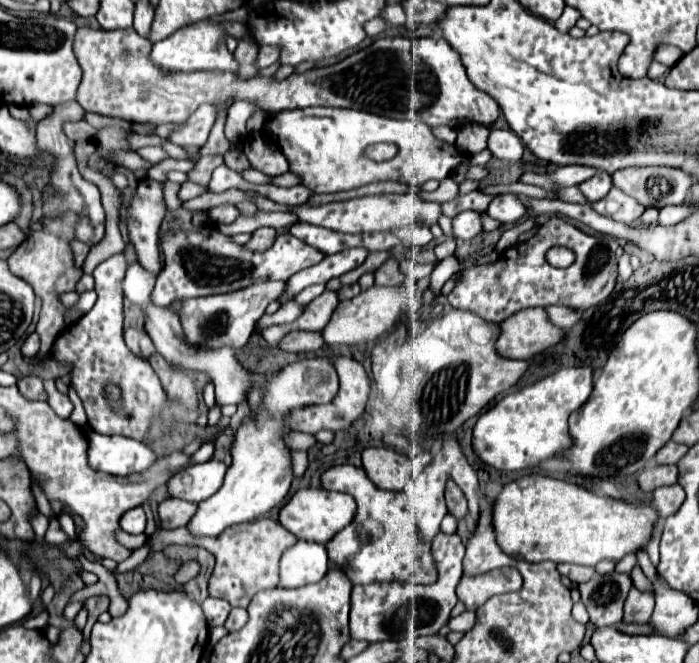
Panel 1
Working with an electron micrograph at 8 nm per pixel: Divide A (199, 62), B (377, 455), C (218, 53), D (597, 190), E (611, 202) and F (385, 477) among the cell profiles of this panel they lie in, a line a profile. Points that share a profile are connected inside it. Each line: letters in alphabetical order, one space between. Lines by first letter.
A C
B F
D
E

